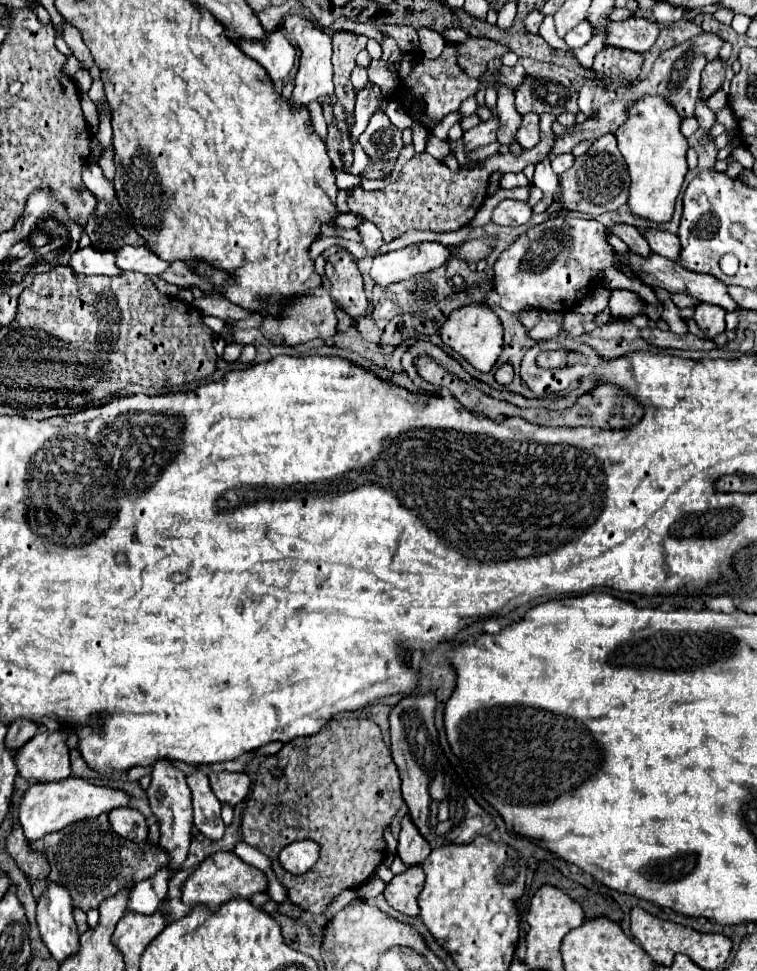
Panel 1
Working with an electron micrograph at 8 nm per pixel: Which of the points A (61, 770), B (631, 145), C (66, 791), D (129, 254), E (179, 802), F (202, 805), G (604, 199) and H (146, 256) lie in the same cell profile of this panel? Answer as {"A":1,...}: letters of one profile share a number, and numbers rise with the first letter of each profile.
{"A":1,"B":2,"C":3,"D":4,"E":5,"F":6,"G":7,"H":4}

